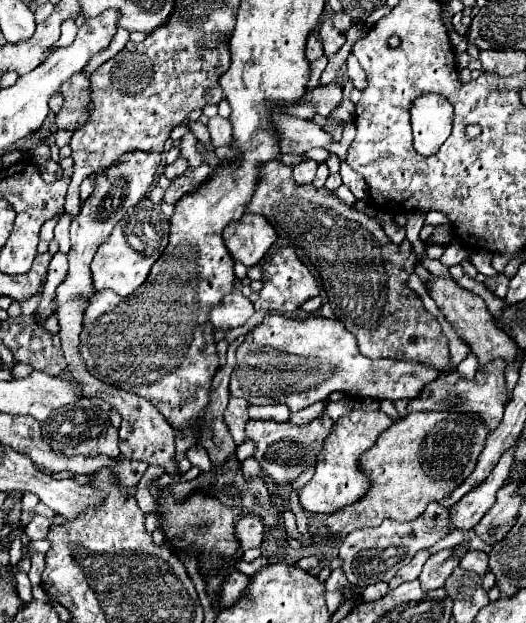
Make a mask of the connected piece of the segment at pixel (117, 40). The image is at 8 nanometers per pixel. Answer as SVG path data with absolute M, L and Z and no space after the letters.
M119 28L117 30L117 34L113 36L113 40L111 40L111 44L109 44L109 48L105 50L105 52L101 52L101 54L97 54L95 58L91 58L91 62L89 62L89 66L85 66L85 76L89 78L97 68L99 68L99 64L101 62L107 62L109 58L113 58L125 44L129 42L129 32L127 30L123 30L123 28Z

